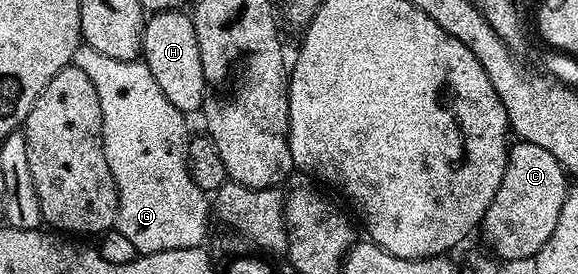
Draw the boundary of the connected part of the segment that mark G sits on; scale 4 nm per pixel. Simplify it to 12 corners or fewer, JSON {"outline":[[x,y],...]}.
{"outline":[[81,43],[117,227],[139,255],[200,248],[188,118],[146,60]]}

